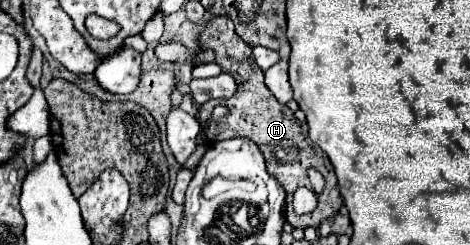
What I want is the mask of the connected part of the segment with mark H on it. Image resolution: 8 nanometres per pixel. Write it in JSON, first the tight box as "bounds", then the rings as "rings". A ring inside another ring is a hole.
{"bounds":[199,16,343,228],"rings":[[[227,16],[209,18],[209,22],[203,26],[203,30],[199,34],[199,48],[201,50],[213,50],[215,52],[215,64],[221,66],[221,72],[227,72],[237,82],[237,92],[231,98],[209,100],[199,108],[199,120],[203,120],[203,122],[211,120],[211,112],[217,104],[221,104],[229,110],[229,114],[225,118],[221,118],[217,122],[209,122],[209,128],[205,132],[207,140],[217,142],[217,140],[227,140],[227,138],[241,136],[241,138],[253,140],[259,146],[259,150],[263,152],[263,156],[267,160],[269,174],[273,174],[281,182],[281,186],[287,194],[285,218],[293,228],[307,228],[307,226],[317,228],[321,224],[321,220],[335,216],[343,202],[341,202],[339,190],[335,190],[337,180],[335,180],[335,172],[331,170],[329,158],[319,148],[315,148],[315,144],[309,138],[305,138],[307,136],[307,126],[297,122],[293,112],[285,104],[279,104],[275,100],[275,96],[269,92],[269,88],[263,82],[263,72],[259,70],[259,66],[253,60],[251,46],[247,46],[241,38],[237,38],[237,34],[233,30],[233,22]],[[309,168],[315,168],[325,176],[325,188],[317,198],[317,208],[309,214],[297,216],[293,212],[291,198],[293,198],[293,192],[299,186],[309,188],[309,176],[307,176]]]}

